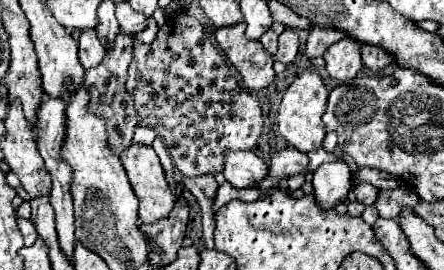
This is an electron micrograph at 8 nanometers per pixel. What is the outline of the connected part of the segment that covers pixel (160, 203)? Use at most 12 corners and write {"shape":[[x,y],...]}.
{"shape":[[153,147],[121,155],[141,223],[167,217],[175,195]]}

